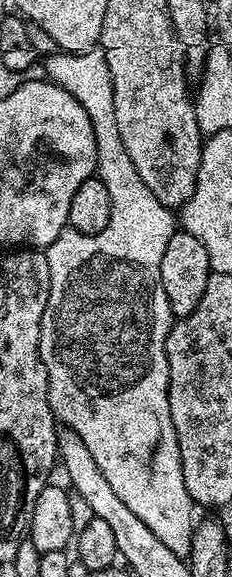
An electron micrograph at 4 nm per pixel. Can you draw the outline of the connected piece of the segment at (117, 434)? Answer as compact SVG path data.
M95 48L79 54L53 53L47 56L46 62L44 61L45 73L48 75L49 81L58 83L72 96L76 96L76 100L80 100L84 112L88 112L88 116L92 120L92 128L96 136L96 148L98 149L96 176L104 184L104 188L108 188L108 196L112 196L114 217L110 220L110 226L104 228L104 232L81 234L67 228L60 232L60 236L56 236L56 240L51 246L45 247L50 287L48 288L48 304L44 308L42 327L40 328L40 356L44 360L44 368L48 372L50 406L54 409L55 419L63 427L74 430L76 436L88 448L88 452L92 452L92 460L96 460L100 472L104 472L104 476L110 487L116 492L116 496L120 496L120 500L124 500L124 504L128 504L128 509L139 520L144 520L144 524L148 524L148 528L152 528L152 532L156 532L157 538L167 548L172 548L172 552L176 552L176 556L186 558L192 548L192 536L196 525L196 517L194 518L196 504L188 496L188 488L184 488L184 472L180 468L180 448L176 440L176 432L172 428L172 416L168 408L166 341L172 325L172 315L168 304L168 296L164 296L164 284L160 280L160 260L164 260L164 248L168 248L168 240L172 240L172 236L176 232L176 218L175 215L174 218L170 215L173 214L171 207L160 204L160 200L156 200L156 196L152 196L152 192L148 192L148 184L144 184L144 180L140 180L140 172L136 172L136 164L132 164L132 156L128 156L128 152L124 148L124 140L120 140L120 128L116 128L116 104L112 92L112 72L108 72L108 60L104 60L104 52L101 48Z

